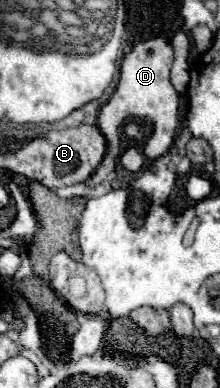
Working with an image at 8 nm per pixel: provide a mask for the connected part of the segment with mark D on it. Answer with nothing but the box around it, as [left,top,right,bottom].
[86,37,180,187]

